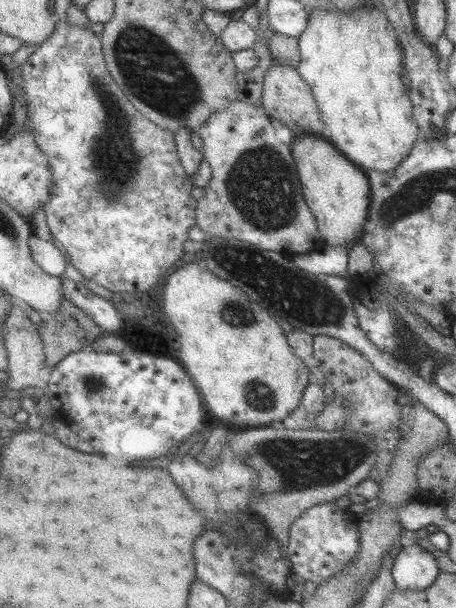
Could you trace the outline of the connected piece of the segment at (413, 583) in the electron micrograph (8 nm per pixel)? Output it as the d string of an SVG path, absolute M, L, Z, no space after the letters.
M405 543L391 565L394 587L422 590L429 587L440 572L433 555L417 544Z

